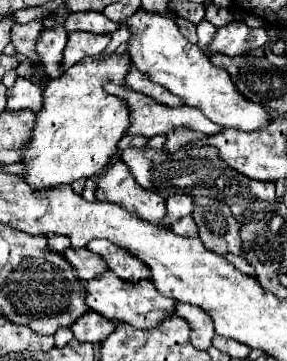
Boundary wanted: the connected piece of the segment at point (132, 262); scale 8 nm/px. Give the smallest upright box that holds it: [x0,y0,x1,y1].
[87,240,151,282]

